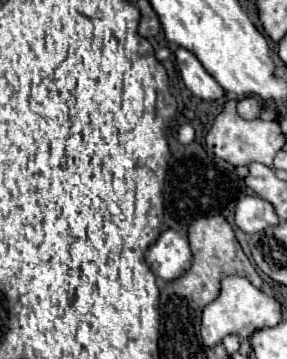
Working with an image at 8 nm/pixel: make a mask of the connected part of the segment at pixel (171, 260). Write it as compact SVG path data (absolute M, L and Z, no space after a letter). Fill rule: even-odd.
M168 229L148 249L146 263L154 275L162 277L164 281L174 281L190 269L192 251L180 233Z

